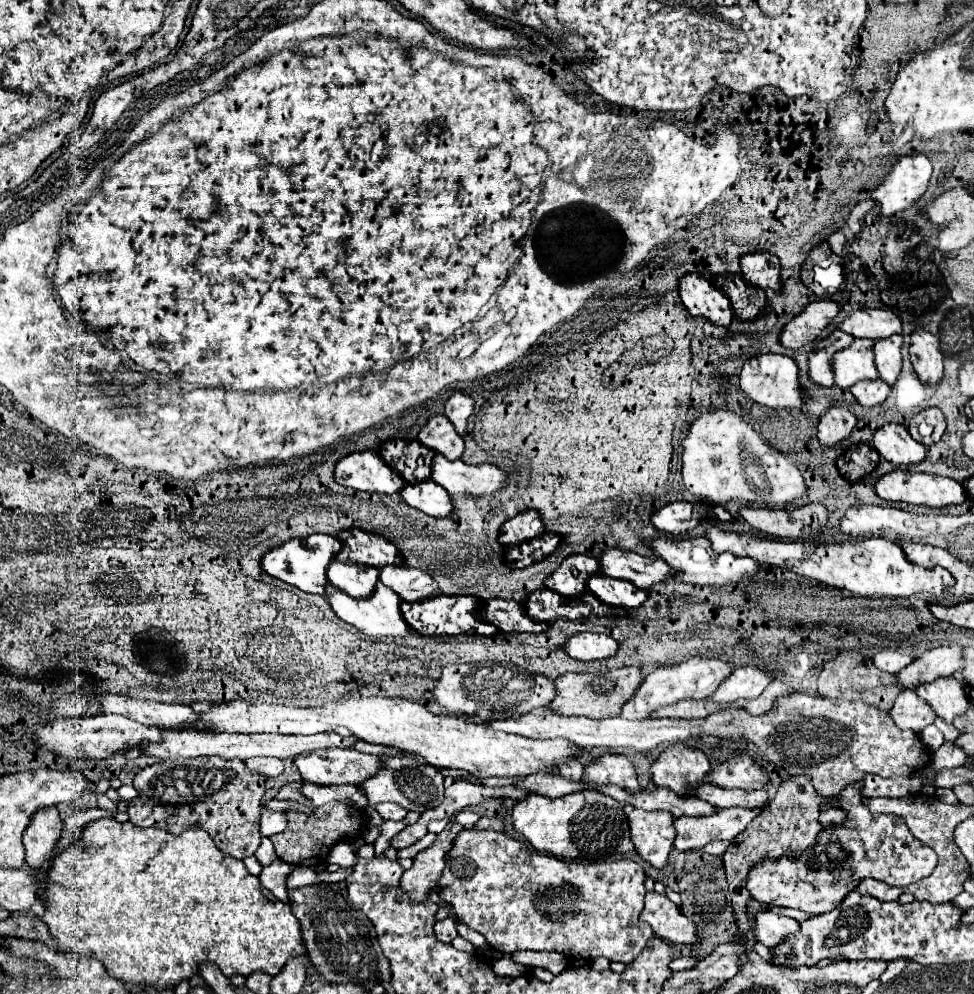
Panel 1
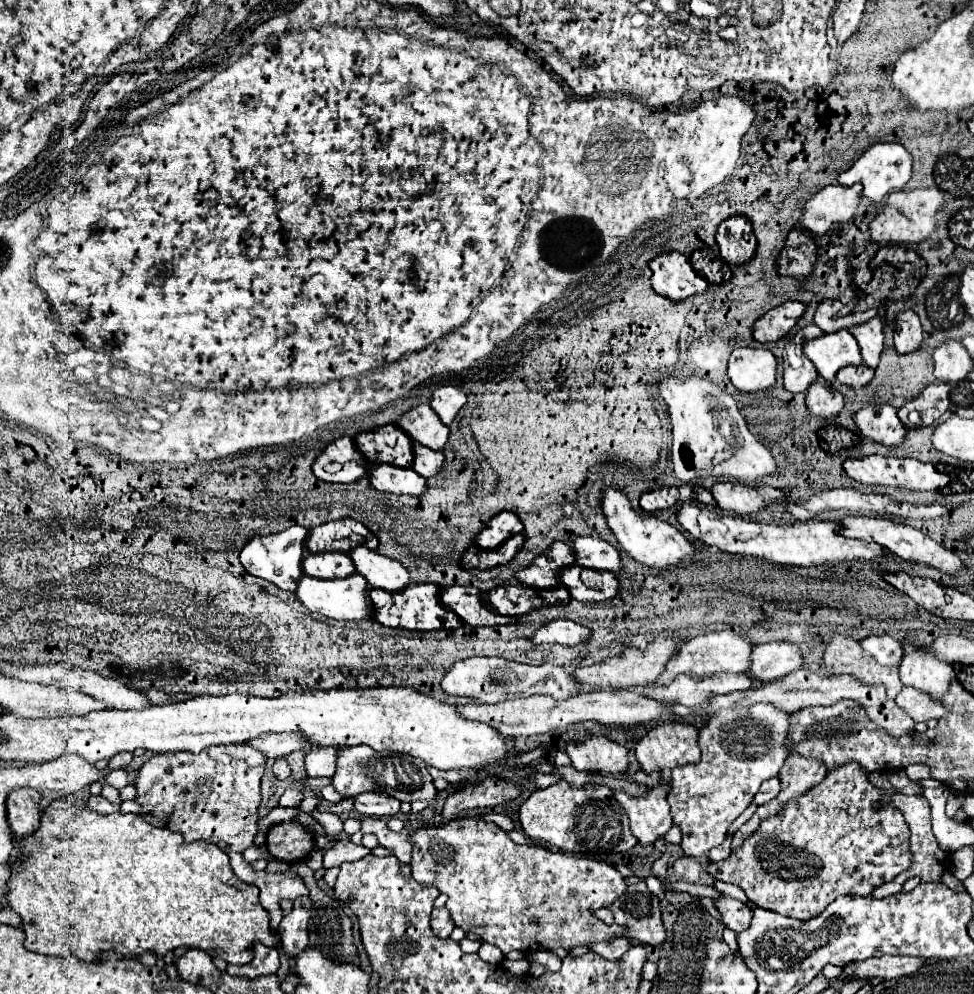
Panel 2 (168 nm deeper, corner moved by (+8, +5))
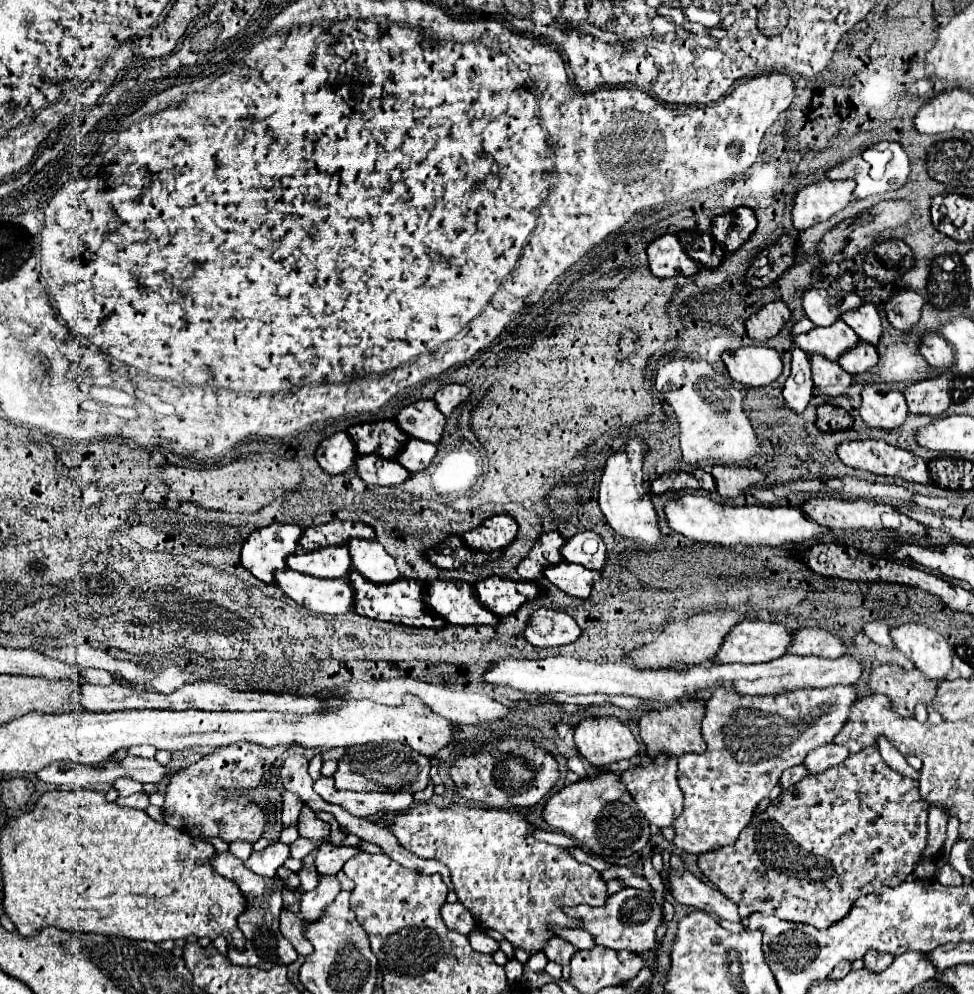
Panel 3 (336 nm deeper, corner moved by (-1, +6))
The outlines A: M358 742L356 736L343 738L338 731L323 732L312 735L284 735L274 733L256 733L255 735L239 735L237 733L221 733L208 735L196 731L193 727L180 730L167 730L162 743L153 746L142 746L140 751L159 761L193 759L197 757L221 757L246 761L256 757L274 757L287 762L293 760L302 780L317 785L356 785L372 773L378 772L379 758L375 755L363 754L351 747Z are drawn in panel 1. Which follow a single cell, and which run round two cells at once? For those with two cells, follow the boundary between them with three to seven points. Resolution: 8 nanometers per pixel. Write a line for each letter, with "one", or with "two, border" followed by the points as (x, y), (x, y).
A: two, border (350, 747), (336, 746), (315, 749), (296, 755), (292, 759)

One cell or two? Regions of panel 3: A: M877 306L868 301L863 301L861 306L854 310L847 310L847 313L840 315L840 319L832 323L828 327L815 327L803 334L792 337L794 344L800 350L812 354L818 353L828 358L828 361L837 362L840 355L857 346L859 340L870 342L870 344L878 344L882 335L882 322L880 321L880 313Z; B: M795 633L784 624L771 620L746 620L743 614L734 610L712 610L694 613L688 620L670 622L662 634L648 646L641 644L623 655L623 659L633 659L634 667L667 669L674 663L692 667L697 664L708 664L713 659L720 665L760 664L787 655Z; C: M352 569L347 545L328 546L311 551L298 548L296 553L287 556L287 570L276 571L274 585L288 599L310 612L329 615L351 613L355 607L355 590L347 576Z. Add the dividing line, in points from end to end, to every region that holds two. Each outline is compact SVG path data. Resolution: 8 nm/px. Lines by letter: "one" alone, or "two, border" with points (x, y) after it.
A: two, border (840, 319), (851, 329), (859, 339)
B: two, border (744, 618), (728, 632), (720, 643), (720, 647), (713, 656), (713, 659)
C: two, border (287, 569), (308, 573), (314, 577), (341, 577), (346, 579)

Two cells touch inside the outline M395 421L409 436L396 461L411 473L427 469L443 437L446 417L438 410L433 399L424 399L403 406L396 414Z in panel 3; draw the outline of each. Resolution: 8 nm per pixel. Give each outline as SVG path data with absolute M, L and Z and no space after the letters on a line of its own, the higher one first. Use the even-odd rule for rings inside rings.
M424 399L403 406L396 414L395 421L409 437L437 445L443 437L447 419L433 399Z
M409 437L407 445L404 445L396 461L408 472L419 472L428 468L435 458L436 451L437 445Z

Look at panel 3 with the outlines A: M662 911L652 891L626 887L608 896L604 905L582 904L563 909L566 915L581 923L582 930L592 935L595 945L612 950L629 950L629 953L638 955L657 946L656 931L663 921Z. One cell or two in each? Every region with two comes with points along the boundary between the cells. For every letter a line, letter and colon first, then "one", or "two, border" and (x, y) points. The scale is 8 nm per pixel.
A: one

